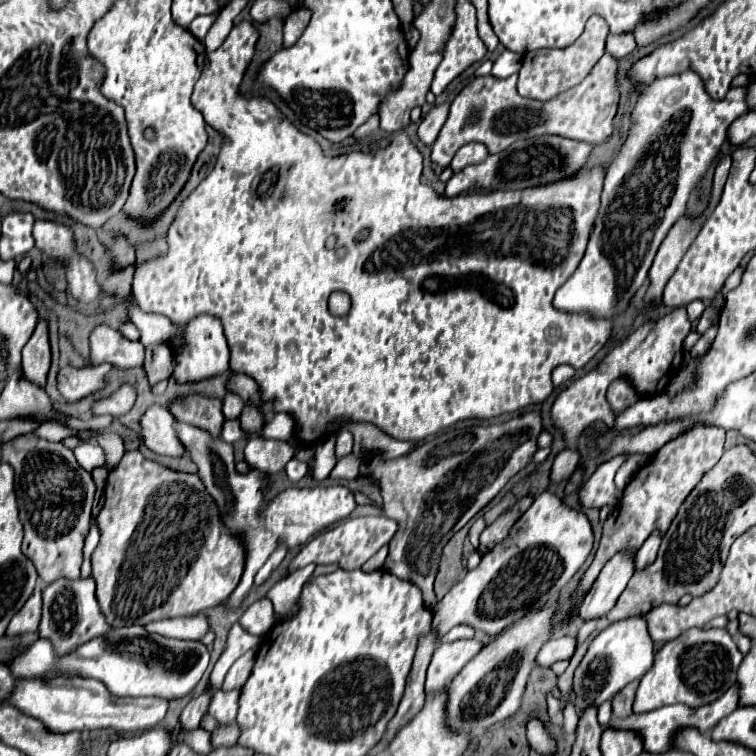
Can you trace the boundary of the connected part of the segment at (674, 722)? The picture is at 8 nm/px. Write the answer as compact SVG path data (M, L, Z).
M731 686L731 690L727 690L727 694L723 694L721 698L717 698L715 702L711 702L711 706L699 706L699 708L689 708L689 706L683 706L683 704L675 704L675 706L665 706L665 708L659 708L659 710L653 710L649 714L631 714L629 718L623 718L623 720L617 720L617 718L611 718L611 722L607 724L609 728L613 730L631 730L631 732L637 732L637 736L643 740L643 748L645 752L655 752L655 754L661 754L661 752L667 752L673 748L673 738L675 734L681 730L681 728L697 728L701 734L709 734L713 730L713 726L729 716L735 708L737 708L737 686Z

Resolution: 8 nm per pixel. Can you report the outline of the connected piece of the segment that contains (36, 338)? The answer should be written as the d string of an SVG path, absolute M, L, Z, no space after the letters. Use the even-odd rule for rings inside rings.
M39 320L33 336L23 348L23 374L29 382L37 386L45 386L49 364L51 364L49 328L47 328L47 320Z

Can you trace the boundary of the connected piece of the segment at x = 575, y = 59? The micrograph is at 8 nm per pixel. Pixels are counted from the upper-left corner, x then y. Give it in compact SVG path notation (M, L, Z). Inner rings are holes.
M591 16L583 34L567 48L557 50L537 50L537 52L527 52L523 56L523 66L519 72L519 82L517 82L517 92L525 98L535 98L535 100L549 100L567 88L579 84L599 62L599 58L605 54L605 40L609 34L609 26L601 16Z

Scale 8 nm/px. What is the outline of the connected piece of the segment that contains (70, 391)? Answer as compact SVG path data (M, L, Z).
M65 366L59 370L57 386L67 402L79 402L91 394L97 394L107 388L105 374L111 368L73 368Z

